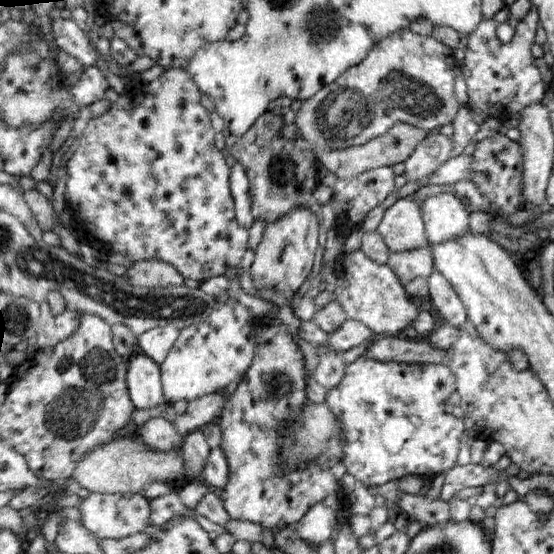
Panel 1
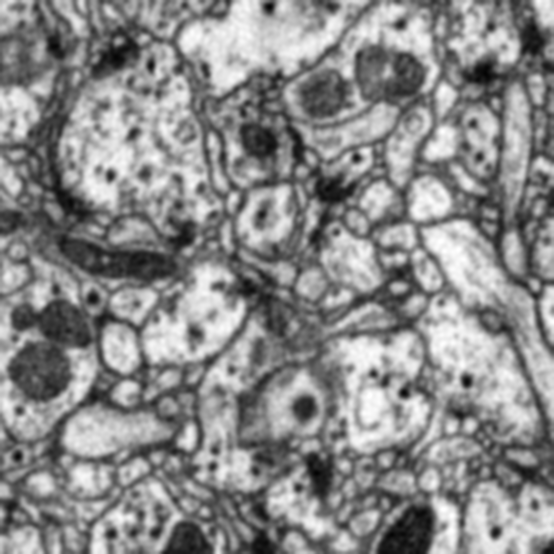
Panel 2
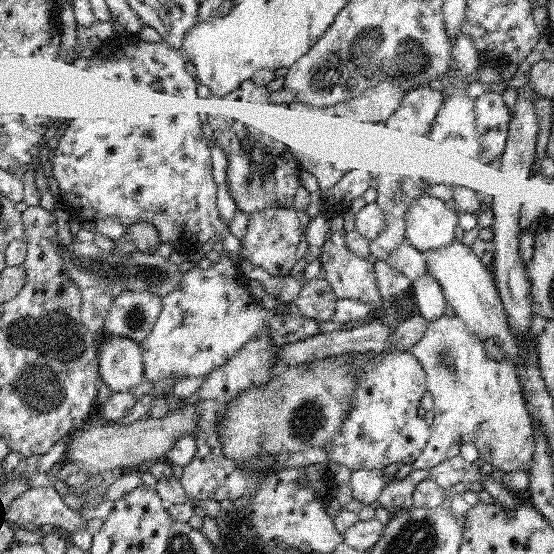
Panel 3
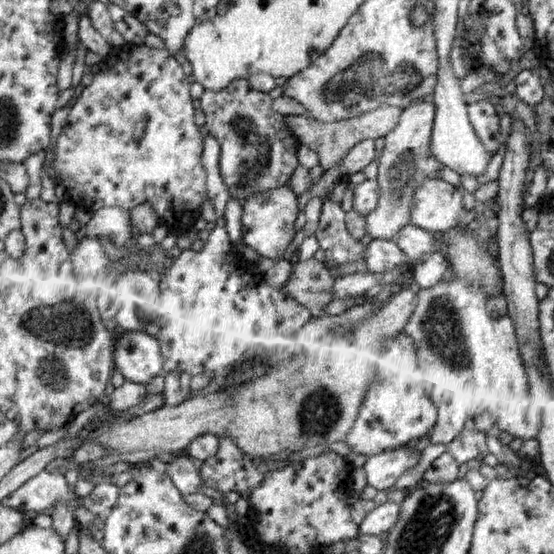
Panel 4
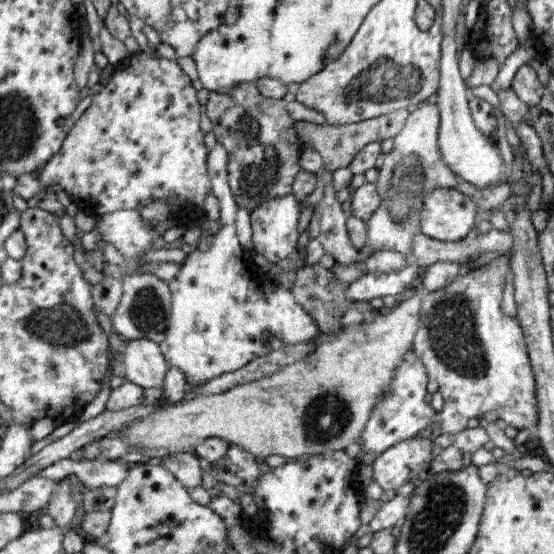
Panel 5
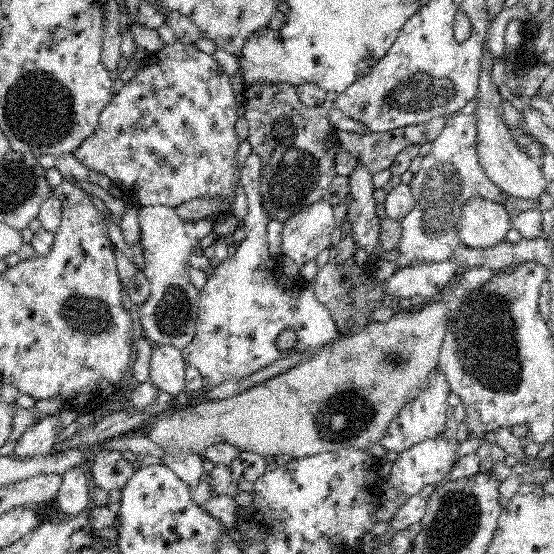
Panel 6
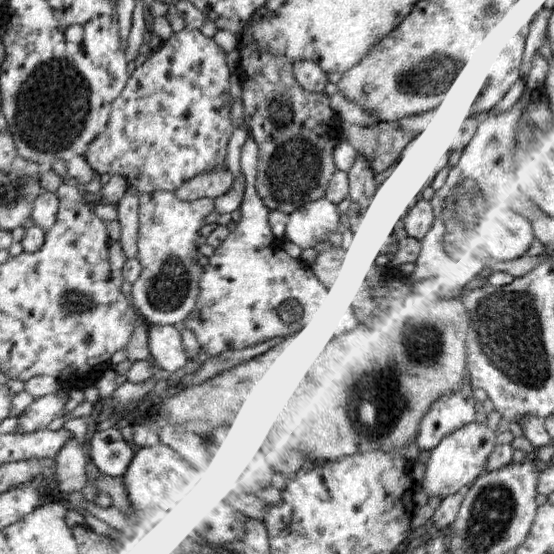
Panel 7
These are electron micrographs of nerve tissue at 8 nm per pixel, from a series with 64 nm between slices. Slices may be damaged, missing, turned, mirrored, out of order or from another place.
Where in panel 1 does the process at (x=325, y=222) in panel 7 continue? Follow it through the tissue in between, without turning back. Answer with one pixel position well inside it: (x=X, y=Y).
(x=283, y=259)

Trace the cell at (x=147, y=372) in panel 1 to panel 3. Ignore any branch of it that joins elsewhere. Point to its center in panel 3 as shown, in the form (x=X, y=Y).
(x=124, y=369)

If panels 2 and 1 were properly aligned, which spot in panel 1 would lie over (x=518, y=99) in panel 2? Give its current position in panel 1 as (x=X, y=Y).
(x=542, y=132)

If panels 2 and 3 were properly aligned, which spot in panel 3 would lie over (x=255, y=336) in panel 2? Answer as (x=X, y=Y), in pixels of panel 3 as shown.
(x=254, y=346)

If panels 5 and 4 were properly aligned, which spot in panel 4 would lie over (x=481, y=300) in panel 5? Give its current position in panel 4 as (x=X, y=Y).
(x=473, y=295)

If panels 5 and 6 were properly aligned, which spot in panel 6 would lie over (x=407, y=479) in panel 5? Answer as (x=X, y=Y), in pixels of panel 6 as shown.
(x=419, y=485)

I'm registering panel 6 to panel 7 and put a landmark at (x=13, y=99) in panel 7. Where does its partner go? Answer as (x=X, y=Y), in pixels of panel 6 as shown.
(x=3, y=105)

